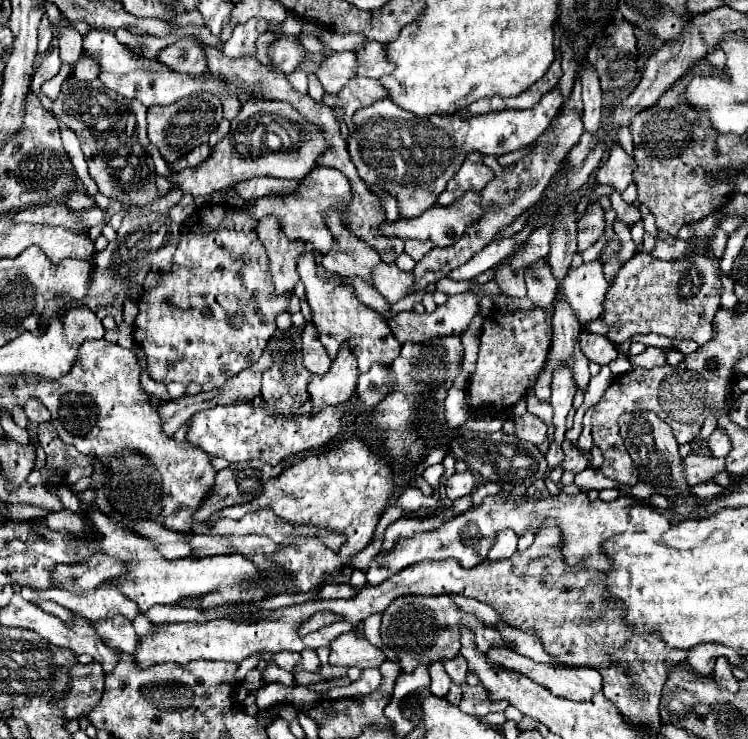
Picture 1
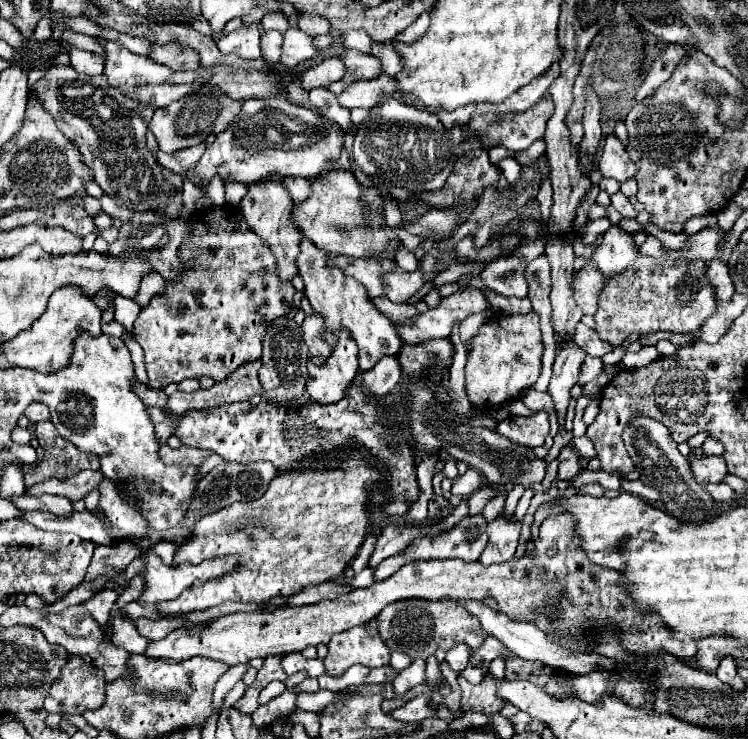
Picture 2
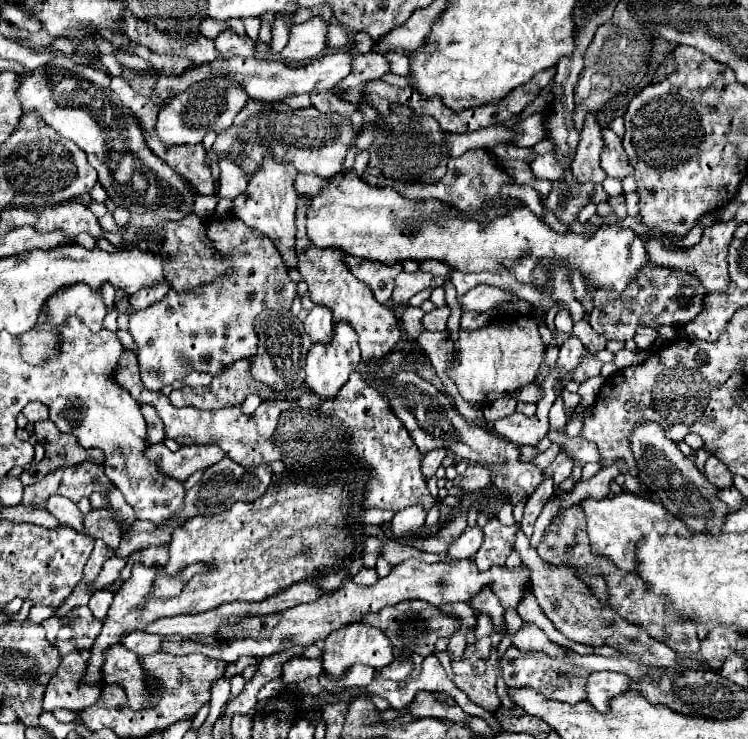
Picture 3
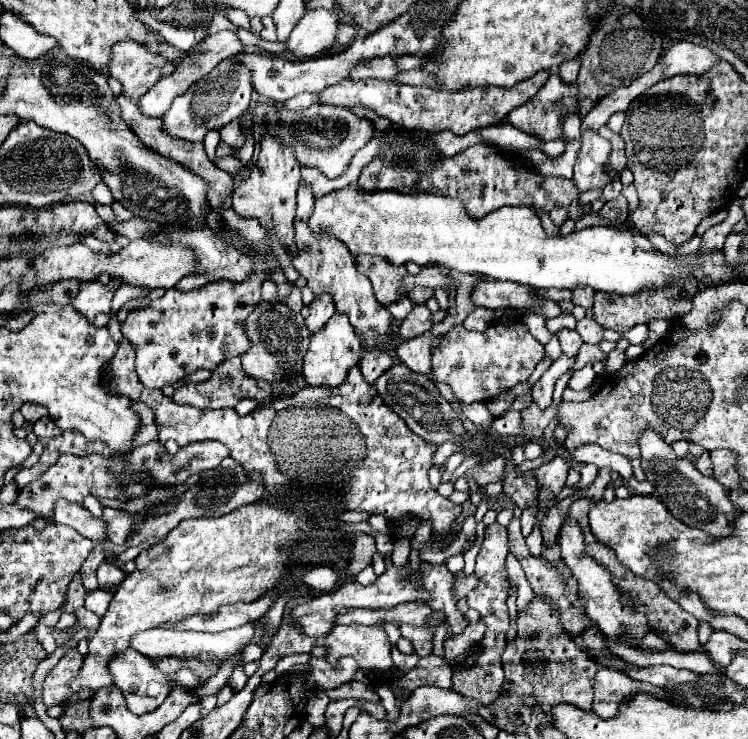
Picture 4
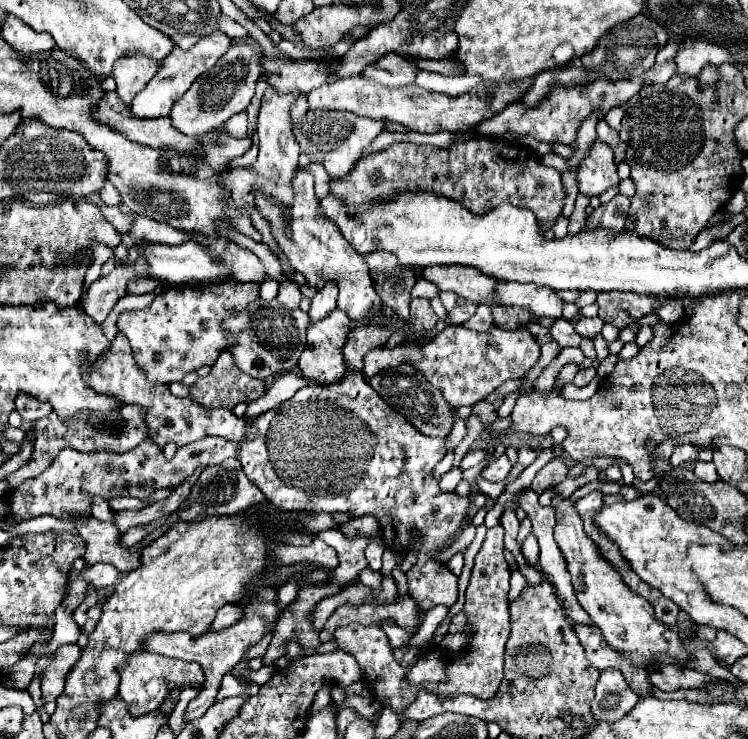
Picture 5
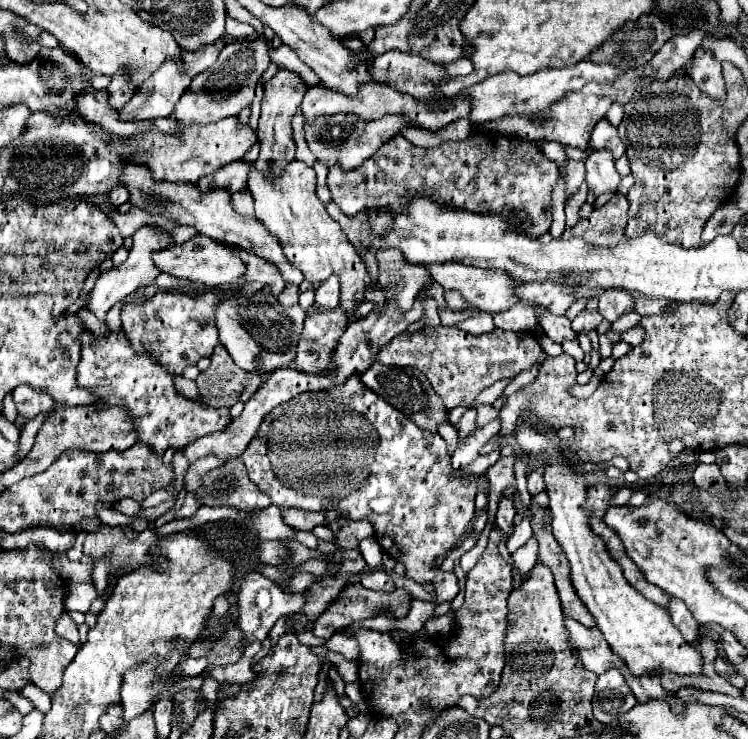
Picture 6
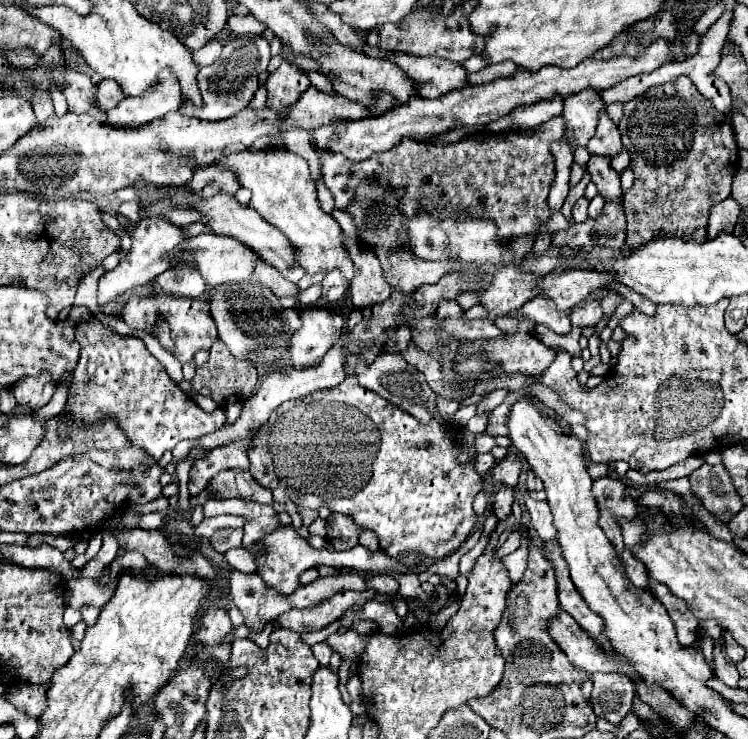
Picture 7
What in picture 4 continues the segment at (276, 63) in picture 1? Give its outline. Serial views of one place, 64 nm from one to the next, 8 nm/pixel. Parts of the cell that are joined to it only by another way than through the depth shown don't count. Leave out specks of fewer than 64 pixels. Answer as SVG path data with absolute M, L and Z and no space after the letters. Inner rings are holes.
M322 8L310 10L294 26L286 42L286 50L296 60L306 60L310 56L322 54L332 48L336 28L338 28L336 12L328 12Z

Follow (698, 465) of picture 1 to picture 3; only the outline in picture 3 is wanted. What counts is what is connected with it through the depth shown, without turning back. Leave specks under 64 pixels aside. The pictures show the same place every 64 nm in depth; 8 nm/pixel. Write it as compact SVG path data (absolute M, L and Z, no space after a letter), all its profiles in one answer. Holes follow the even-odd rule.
M714 454L706 460L704 468L700 470L710 484L714 484L716 488L728 488L732 486L732 472L728 472L726 464L720 462L720 458L716 458Z

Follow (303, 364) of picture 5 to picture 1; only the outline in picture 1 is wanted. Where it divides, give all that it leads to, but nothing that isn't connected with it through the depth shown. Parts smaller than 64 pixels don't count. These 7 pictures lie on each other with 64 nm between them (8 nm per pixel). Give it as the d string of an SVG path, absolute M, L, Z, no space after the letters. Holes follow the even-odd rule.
M348 348L332 362L326 376L312 376L308 392L312 398L312 412L320 412L324 406L340 406L354 396L358 384L356 358Z

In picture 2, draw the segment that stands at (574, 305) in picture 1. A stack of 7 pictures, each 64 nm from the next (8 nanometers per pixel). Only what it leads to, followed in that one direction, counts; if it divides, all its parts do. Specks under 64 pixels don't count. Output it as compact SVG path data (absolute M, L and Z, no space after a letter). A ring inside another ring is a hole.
M586 262L586 266L578 272L574 272L572 288L574 288L574 300L582 308L584 314L594 316L598 310L598 296L604 288L606 280L602 278L602 272L596 270L596 264Z

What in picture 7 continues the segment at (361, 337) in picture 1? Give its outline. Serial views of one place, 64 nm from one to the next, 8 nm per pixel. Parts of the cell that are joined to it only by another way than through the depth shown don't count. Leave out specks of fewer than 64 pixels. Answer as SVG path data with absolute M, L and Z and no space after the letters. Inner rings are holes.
M238 152L220 160L226 168L232 168L240 176L240 184L252 192L250 206L272 226L276 226L290 242L296 262L308 272L330 272L338 268L350 288L354 276L354 264L344 244L340 226L328 216L316 198L316 184L308 174L308 164L294 152Z

